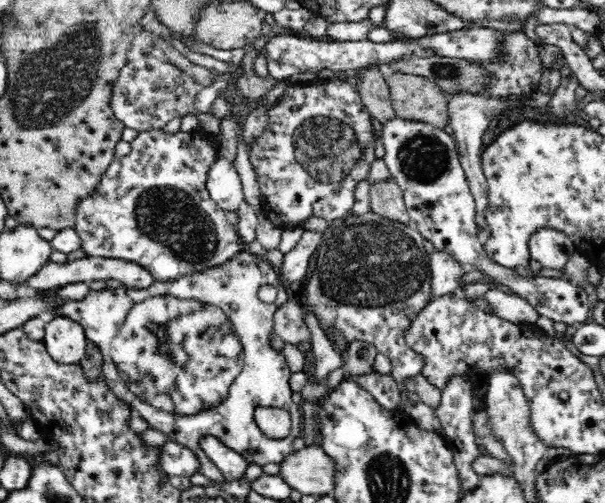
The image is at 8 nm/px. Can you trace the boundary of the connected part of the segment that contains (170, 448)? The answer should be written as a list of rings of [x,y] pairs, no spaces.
[[[168,440],[160,449],[160,468],[166,474],[190,477],[198,472],[199,461],[190,448]]]

